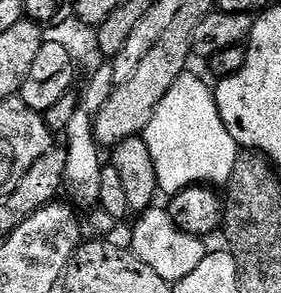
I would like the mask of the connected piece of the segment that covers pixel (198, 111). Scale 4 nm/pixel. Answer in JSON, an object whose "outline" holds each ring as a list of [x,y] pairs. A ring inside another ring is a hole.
{"outline":[[[181,76],[173,87],[163,96],[158,110],[151,118],[151,123],[143,134],[147,147],[151,147],[151,159],[155,159],[157,187],[162,194],[172,195],[183,191],[189,185],[224,186],[235,171],[239,156],[239,146],[227,131],[219,115],[217,99],[212,88],[209,89],[197,77]]]}

